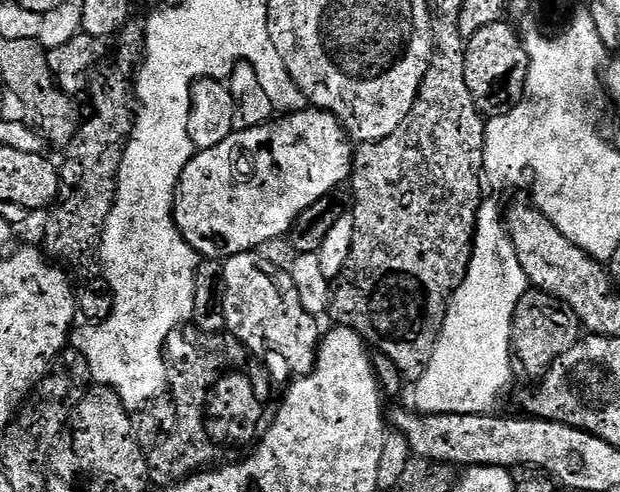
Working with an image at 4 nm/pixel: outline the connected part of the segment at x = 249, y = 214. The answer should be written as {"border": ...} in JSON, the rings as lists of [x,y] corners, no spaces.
{"border":[[[306,109],[292,113],[282,114],[280,117],[273,117],[261,126],[233,130],[225,141],[220,141],[214,148],[198,150],[192,161],[181,171],[181,180],[177,183],[177,193],[175,196],[175,220],[182,237],[197,251],[197,254],[209,261],[224,261],[233,255],[238,255],[244,251],[257,251],[264,243],[269,243],[272,239],[277,239],[280,235],[288,236],[293,230],[293,222],[315,201],[319,201],[325,195],[334,194],[341,182],[350,178],[353,170],[353,156],[355,154],[354,144],[349,138],[348,131],[342,127],[340,121],[329,111],[320,109]]]}

